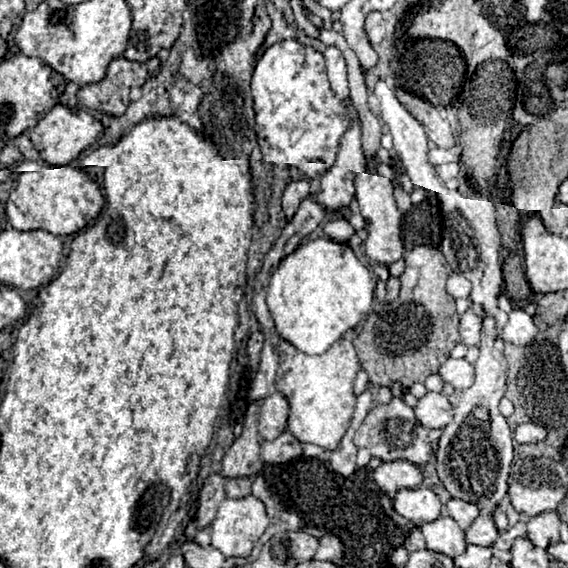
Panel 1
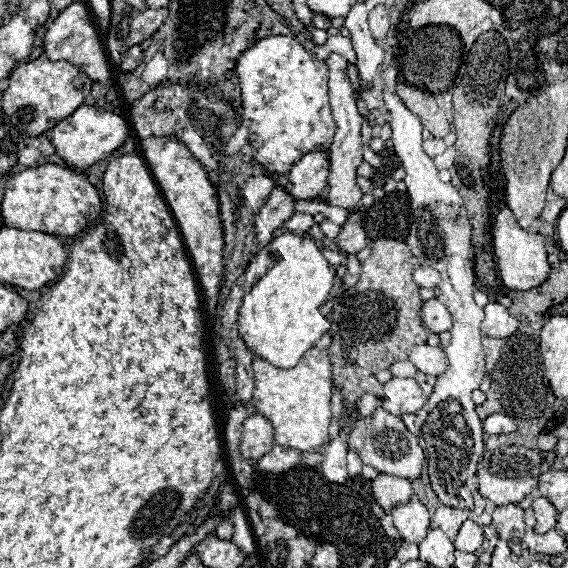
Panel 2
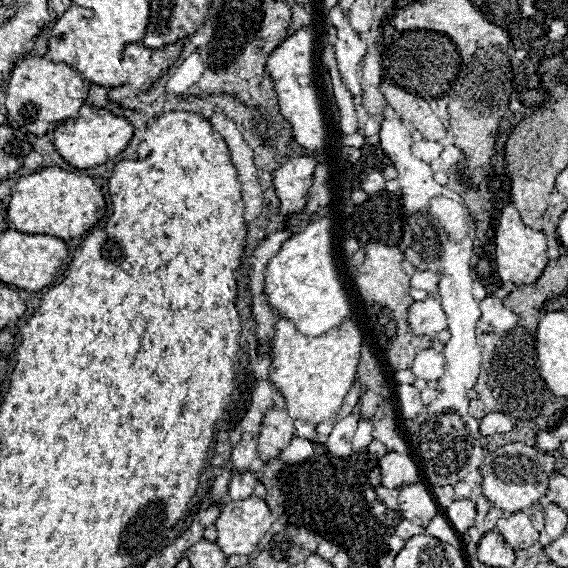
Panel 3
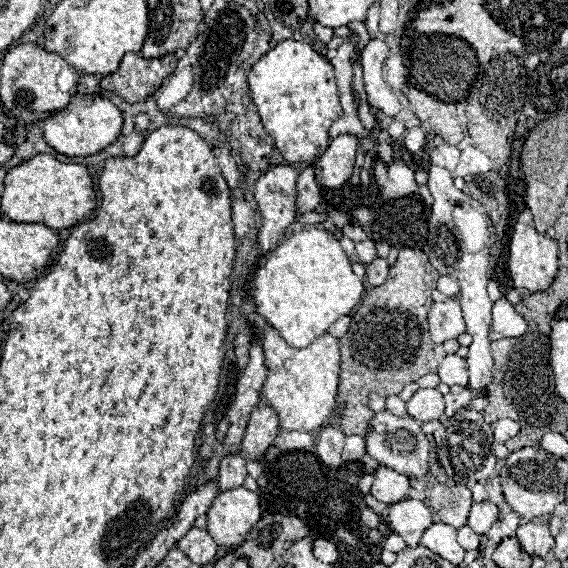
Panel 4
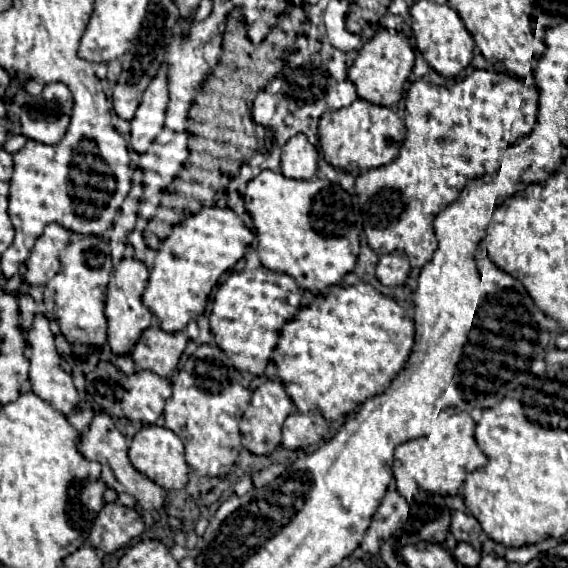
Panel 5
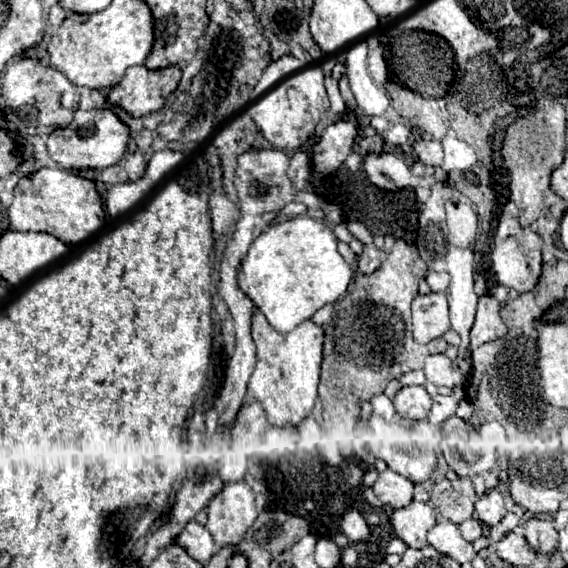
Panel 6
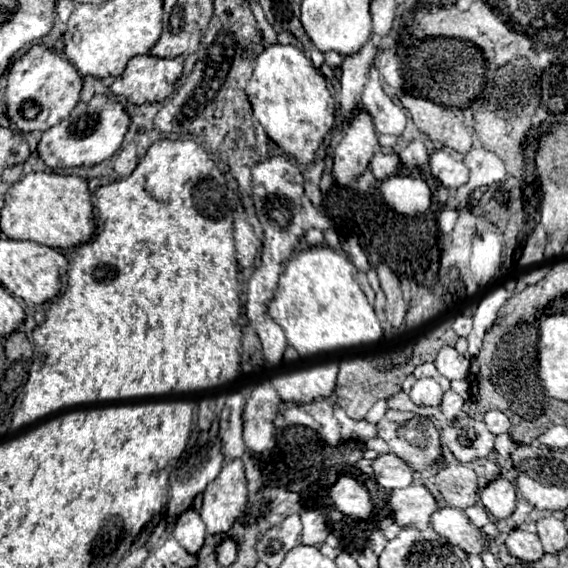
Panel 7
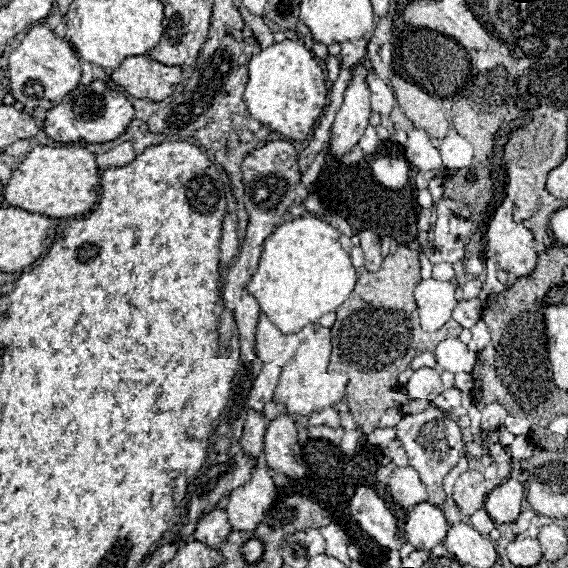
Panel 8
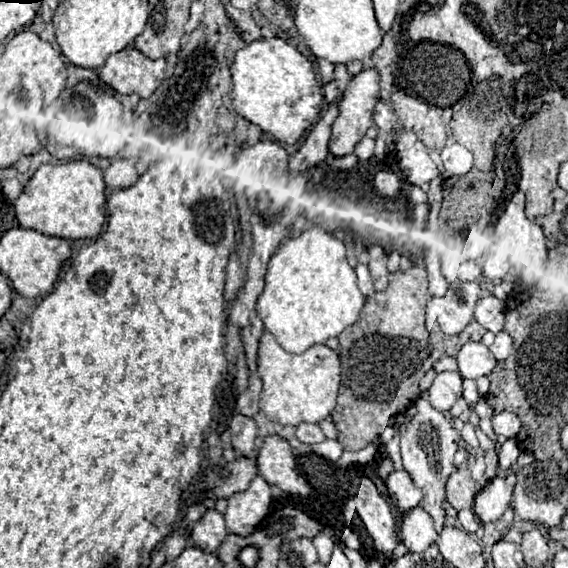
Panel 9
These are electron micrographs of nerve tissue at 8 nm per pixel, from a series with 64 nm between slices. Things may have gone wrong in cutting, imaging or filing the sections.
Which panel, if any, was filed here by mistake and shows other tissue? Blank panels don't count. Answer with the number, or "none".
5

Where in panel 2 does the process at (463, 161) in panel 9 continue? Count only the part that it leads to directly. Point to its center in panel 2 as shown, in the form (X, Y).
(444, 161)

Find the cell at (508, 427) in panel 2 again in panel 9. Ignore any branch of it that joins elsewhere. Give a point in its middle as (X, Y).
(504, 423)

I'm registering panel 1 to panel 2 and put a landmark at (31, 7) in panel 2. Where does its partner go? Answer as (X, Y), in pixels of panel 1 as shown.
(10, 1)

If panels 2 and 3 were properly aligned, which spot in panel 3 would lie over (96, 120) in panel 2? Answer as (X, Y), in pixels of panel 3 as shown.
(96, 125)

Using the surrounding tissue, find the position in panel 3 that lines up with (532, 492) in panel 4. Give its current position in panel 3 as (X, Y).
(516, 485)

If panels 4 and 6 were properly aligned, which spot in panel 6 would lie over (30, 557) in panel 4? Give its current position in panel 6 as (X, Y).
(31, 545)

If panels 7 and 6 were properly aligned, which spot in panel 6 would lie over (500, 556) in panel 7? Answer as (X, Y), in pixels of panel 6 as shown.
(492, 562)

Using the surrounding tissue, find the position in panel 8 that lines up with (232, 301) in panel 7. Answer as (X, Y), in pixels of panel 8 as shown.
(212, 292)

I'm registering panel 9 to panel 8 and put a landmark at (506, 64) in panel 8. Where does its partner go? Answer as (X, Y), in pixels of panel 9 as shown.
(505, 70)

